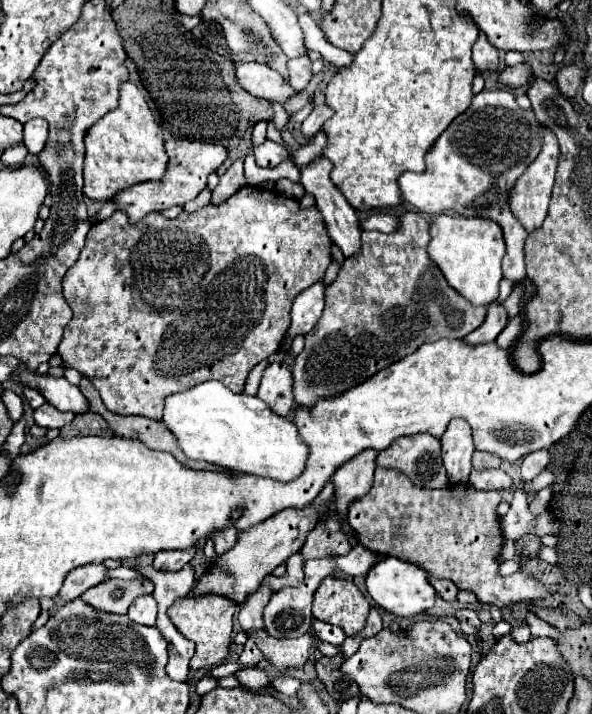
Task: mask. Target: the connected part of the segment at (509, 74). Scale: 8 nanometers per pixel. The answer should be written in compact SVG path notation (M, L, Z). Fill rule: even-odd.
M521 62L517 66L511 66L507 68L503 74L501 74L501 82L503 84L509 84L511 88L517 88L517 86L525 86L531 78L533 78L533 68L527 64L527 62Z

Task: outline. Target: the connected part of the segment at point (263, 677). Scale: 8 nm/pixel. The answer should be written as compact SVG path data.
M243 668L243 670L235 672L235 676L239 678L239 682L245 688L255 690L255 692L261 690L261 688L265 688L269 684L269 676L263 670L259 670L259 668Z

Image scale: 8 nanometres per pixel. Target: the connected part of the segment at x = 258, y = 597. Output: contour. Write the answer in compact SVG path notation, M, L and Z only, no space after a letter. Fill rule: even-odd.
M261 584L253 594L245 598L245 602L239 608L239 624L243 632L249 632L249 628L263 628L263 608L269 602L273 590L265 584Z

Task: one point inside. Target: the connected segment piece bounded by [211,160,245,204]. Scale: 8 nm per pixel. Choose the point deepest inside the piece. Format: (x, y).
(232, 179)

